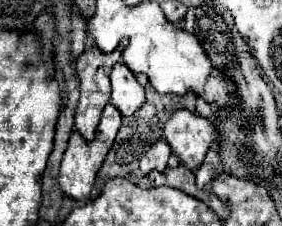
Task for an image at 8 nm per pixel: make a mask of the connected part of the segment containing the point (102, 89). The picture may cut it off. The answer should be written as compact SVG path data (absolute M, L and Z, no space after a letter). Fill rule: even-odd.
M127 38L121 40L119 48L115 48L111 54L101 54L97 48L91 48L91 50L85 50L79 58L77 58L77 78L79 78L79 90L81 90L81 96L79 96L79 104L77 104L77 110L75 110L75 128L77 132L85 138L85 140L93 140L93 134L95 134L95 128L99 124L99 118L101 118L101 112L105 108L105 104L109 104L111 100L111 82L109 82L109 72L111 68L119 62L121 58L121 50L129 44Z

